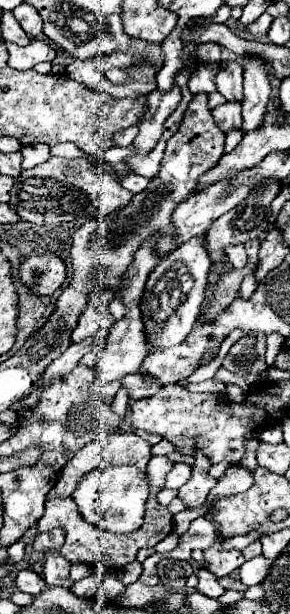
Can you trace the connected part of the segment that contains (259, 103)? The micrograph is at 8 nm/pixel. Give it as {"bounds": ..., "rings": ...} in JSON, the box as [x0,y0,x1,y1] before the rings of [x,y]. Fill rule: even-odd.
{"bounds":[243,57,271,131],"rings":[[[243,57],[245,69],[245,99],[243,99],[243,131],[257,129],[271,99],[269,69],[261,57]]]}

